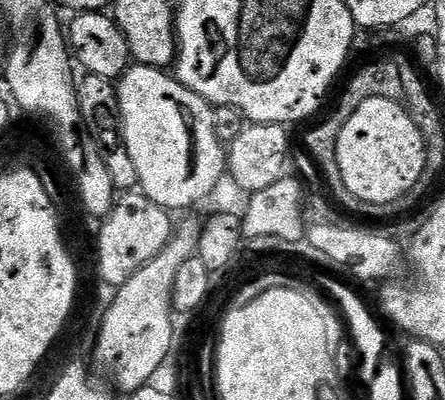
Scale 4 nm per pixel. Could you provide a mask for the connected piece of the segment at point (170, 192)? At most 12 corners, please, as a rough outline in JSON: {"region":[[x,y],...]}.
{"region":[[162,68],[118,81],[139,191],[169,210],[226,176],[214,108]]}

